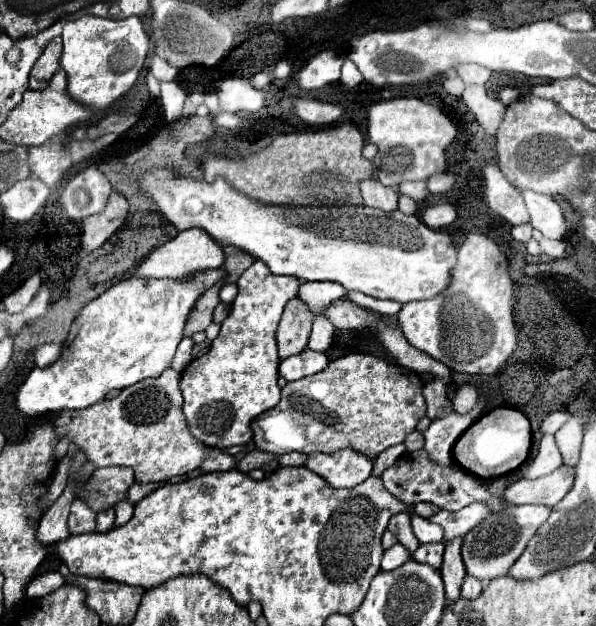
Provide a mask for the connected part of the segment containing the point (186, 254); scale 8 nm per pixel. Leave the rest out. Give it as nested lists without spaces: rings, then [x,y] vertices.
[[[184,230],[176,238],[152,250],[152,254],[136,270],[136,276],[140,278],[182,278],[198,270],[220,268],[222,264],[224,264],[224,252],[220,250],[220,246],[212,242],[212,238],[208,238],[208,234],[204,234],[204,230]]]

